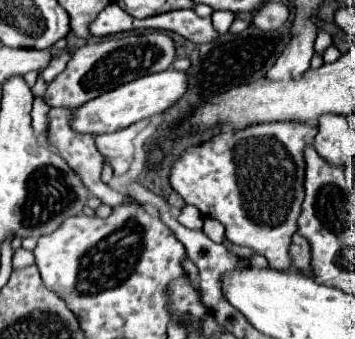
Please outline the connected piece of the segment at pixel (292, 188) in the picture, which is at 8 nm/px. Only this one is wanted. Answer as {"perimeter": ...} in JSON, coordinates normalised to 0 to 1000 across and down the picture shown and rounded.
{"perimeter":[[[851,357],[710,363],[693,381],[620,392],[569,428],[518,440],[518,451],[479,493],[479,546],[530,605],[558,611],[575,640],[614,646],[637,670],[642,711],[704,729],[715,746],[744,752],[761,788],[811,799],[823,794],[823,693],[839,681],[839,634],[856,593],[856,440],[885,428],[885,404],[885,363]]]}

